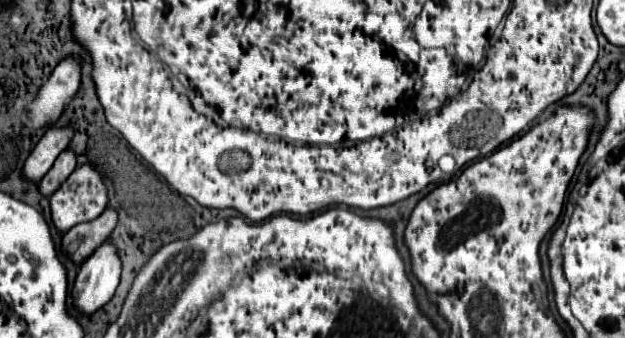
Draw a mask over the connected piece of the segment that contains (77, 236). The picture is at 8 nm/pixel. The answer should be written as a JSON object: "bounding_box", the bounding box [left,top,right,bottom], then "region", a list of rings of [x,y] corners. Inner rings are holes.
{"bounding_box":[62,207,118,265],"region":[[[108,207],[98,219],[74,225],[62,237],[62,253],[66,253],[72,259],[72,263],[80,265],[110,237],[110,231],[114,229],[116,221],[118,221],[116,209]]]}

